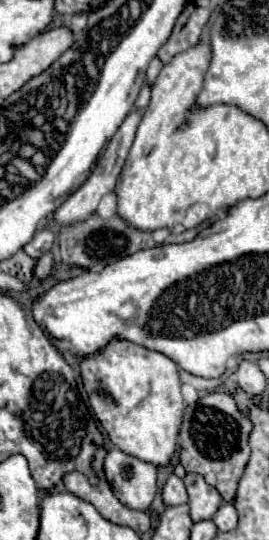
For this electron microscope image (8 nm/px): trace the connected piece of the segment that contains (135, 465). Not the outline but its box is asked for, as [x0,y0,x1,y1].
[104,447,156,511]

